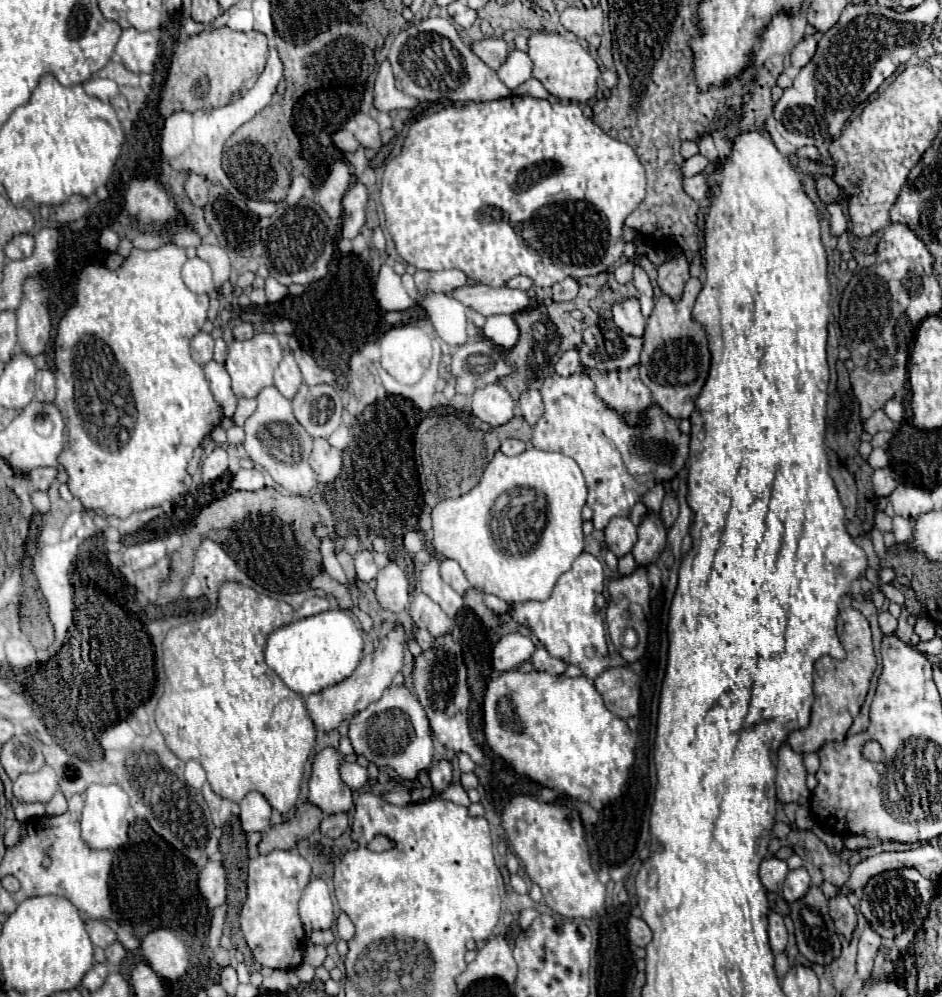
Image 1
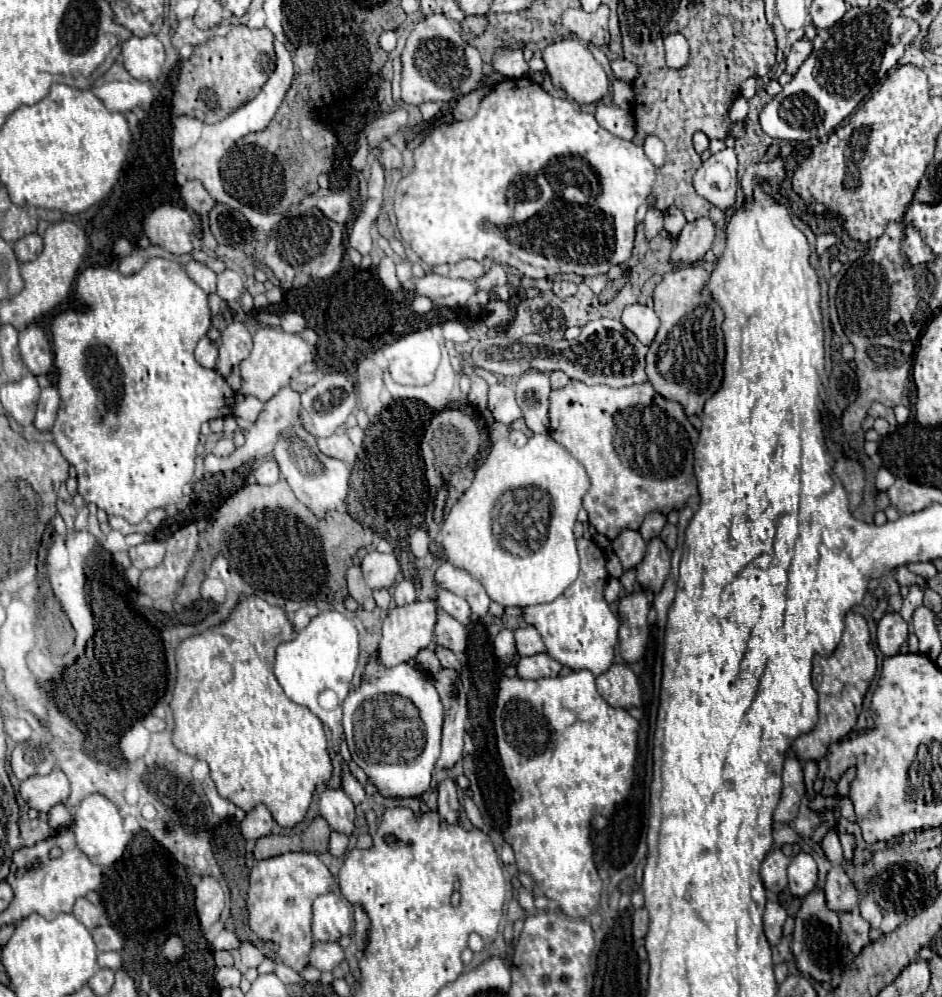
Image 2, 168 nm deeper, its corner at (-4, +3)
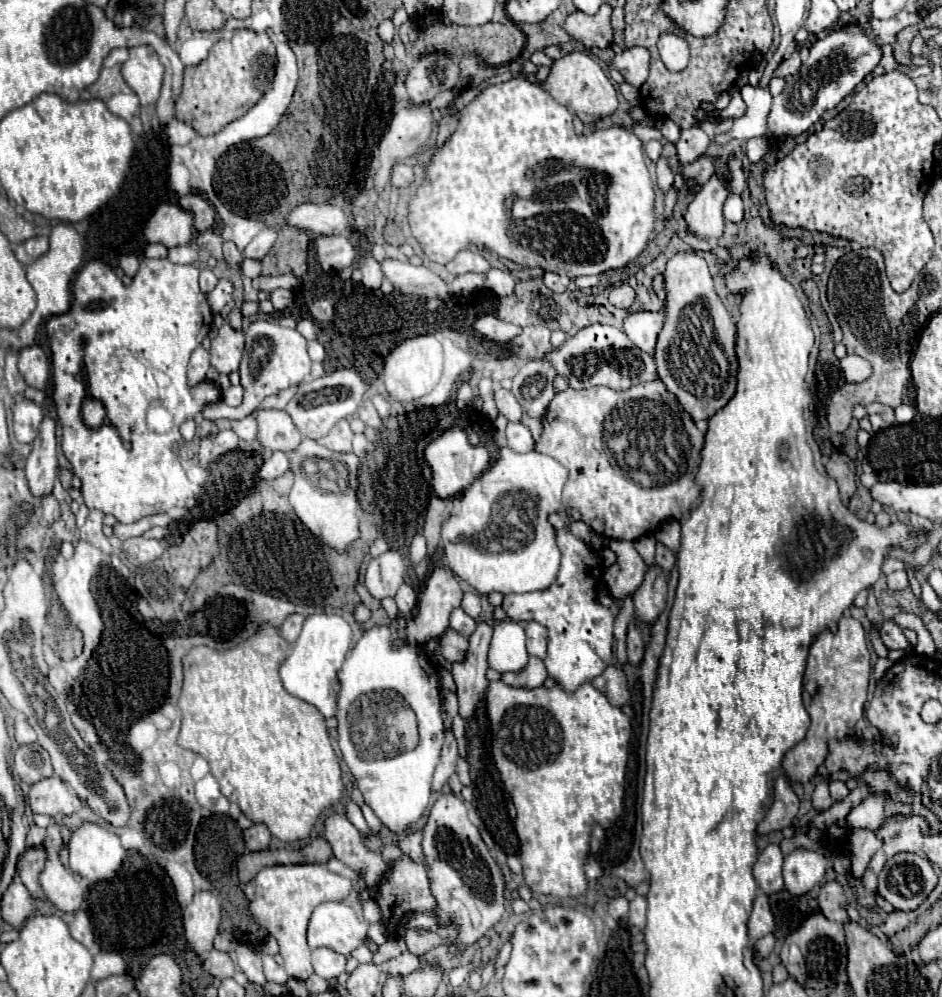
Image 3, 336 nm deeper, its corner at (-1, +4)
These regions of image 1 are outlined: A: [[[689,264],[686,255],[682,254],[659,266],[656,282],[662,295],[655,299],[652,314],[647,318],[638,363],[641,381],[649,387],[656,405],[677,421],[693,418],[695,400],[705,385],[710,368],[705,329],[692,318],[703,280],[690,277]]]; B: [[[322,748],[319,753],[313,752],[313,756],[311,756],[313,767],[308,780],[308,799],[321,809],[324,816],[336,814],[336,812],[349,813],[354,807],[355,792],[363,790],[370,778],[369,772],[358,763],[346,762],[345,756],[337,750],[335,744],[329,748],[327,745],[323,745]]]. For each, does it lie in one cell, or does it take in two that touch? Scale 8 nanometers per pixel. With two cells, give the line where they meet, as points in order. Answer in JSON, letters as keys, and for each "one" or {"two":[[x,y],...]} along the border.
{"A":{"two":[[689,276],[684,283],[683,291],[678,300],[674,301],[668,295],[662,294]]},"B":{"two":[[345,761],[340,766],[340,775],[354,792]]}}

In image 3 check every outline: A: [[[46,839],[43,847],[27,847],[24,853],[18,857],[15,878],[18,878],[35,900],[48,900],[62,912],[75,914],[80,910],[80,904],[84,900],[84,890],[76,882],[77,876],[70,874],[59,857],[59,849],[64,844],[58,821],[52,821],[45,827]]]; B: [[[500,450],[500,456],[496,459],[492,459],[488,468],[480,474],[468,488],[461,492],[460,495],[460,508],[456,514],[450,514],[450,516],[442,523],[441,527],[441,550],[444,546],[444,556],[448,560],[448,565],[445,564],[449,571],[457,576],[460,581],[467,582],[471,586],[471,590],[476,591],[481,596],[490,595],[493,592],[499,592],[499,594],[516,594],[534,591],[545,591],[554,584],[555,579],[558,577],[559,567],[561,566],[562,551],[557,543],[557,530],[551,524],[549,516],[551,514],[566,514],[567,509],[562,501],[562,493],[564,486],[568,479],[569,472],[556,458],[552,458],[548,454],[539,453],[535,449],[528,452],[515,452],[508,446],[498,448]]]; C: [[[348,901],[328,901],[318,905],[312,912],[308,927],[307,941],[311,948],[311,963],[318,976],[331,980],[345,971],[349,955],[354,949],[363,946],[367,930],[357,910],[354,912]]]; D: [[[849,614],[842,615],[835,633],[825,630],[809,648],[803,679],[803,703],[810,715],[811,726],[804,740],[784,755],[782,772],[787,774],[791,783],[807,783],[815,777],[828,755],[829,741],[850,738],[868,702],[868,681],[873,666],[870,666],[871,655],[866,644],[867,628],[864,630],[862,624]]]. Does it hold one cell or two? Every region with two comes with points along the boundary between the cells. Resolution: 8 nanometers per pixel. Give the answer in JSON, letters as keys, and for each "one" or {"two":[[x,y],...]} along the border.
{"A":{"two":[[43,847],[46,853],[46,861],[38,874],[38,881],[46,895]]},"B":"one","C":{"two":[[311,949],[325,946],[348,955]]},"D":"one"}

